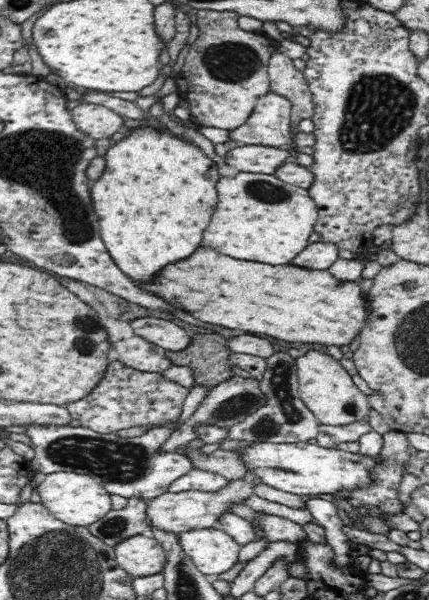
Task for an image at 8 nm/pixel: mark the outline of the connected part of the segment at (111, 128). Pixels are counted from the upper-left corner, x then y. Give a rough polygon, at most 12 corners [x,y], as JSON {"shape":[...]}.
{"shape":[[84,102],[70,111],[96,141],[125,130],[122,115]]}

